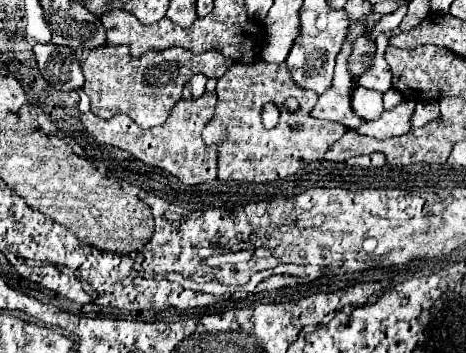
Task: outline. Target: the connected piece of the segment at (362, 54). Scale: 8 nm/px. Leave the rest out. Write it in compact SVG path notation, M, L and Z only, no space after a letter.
M361 36L353 44L353 54L351 54L351 74L361 74L365 72L375 56L375 44L371 44L369 36Z

